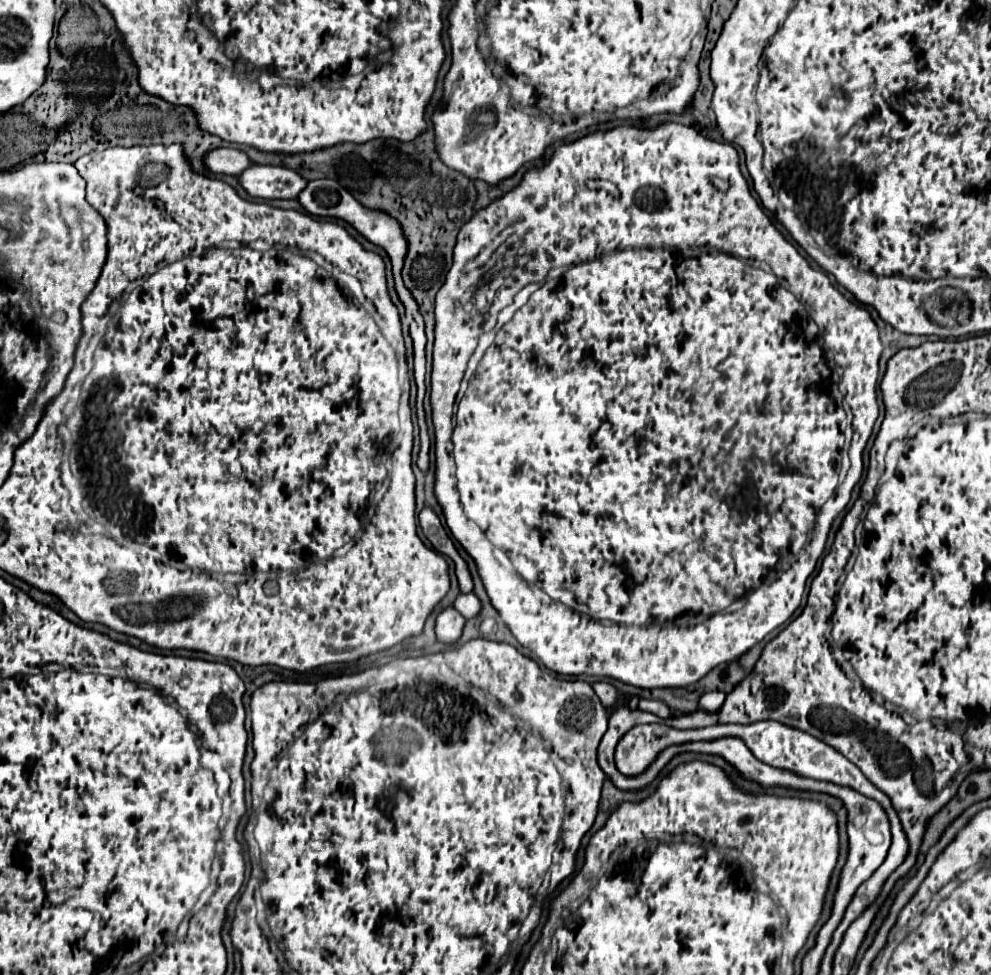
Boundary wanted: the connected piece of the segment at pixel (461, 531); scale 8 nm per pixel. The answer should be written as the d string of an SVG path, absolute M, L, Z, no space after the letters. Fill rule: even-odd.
M664 123L664 125L660 125L660 127L656 127L656 129L652 129L652 131L650 131L650 129L638 129L638 127L628 127L628 125L622 125L622 127L616 127L616 129L612 129L612 131L606 131L606 133L592 133L592 135L586 135L586 137L582 137L582 139L578 139L578 141L574 141L574 143L566 143L566 145L560 145L560 147L558 147L558 149L556 149L556 153L554 153L554 157L552 157L552 159L550 159L550 163L546 163L546 165L544 165L544 167L540 167L540 169L530 169L530 171L528 171L528 173L526 173L526 175L524 175L524 179L522 179L522 183L520 183L520 185L518 185L518 187L514 187L514 189L512 189L512 191L508 191L508 193L506 193L506 195L504 195L504 197L500 197L500 199L496 199L496 201L492 201L492 203L490 203L490 205L488 205L488 207L484 207L484 209L480 209L480 211L478 211L478 213L476 213L476 215L474 215L474 217L472 217L472 219L470 219L470 221L468 221L468 223L466 223L466 225L464 225L464 227L462 227L462 229L460 229L460 233L458 233L458 243L456 243L456 247L454 247L454 263L452 263L452 269L450 269L450 271L448 271L448 275L446 275L446 283L444 283L444 285L442 285L442 289L440 289L440 291L438 291L438 295L436 295L436 341L434 341L434 367L432 367L432 395L430 395L430 401L432 401L432 421L434 421L434 429L436 429L436 487L434 487L434 489L436 489L436 499L438 499L438 503L440 503L440 505L442 505L442 509L444 509L444 517L446 517L446 523L448 523L448 527L450 527L450 531L452 531L452 535L454 535L454 537L456 537L456 539L458 539L458 541L460 541L460 543L462 543L462 547L464 547L464 549L466 549L466 551L468 551L468 553L470 553L470 555L472 555L472 557L474 557L474 561L476 561L476 565L478 565L478 573L480 573L480 577L482 577L482 581L484 581L484 587L486 587L486 591L488 591L488 597L490 597L490 601L492 601L492 605L494 605L494 607L496 607L496 609L498 609L498 613L500 613L500 617L502 617L502 619L504 619L504 623L506 623L506 625L508 625L508 629L510 629L510 631L512 631L512 633L514 633L514 637L516 637L516 639L518 639L518 641L517 641L517 643L516 643L516 645L514 645L514 646L513 646L513 647L515 647L515 648L516 648L516 649L517 649L517 650L518 650L518 651L519 651L519 652L520 652L520 653L522 653L522 654L523 654L523 652L524 652L524 651L526 651L526 649L530 649L530 659L531 659L531 658L532 658L532 657L535 657L535 656L536 656L536 657L538 657L538 665L539 665L539 666L541 666L541 668L542 668L542 669L545 669L545 670L549 670L549 671L547 671L547 672L548 672L548 673L549 673L549 674L550 674L550 672L552 672L552 671L553 671L553 673L554 673L554 671L556 671L556 673L562 673L562 676L564 676L564 677L565 677L565 678L572 678L572 677L571 677L571 676L573 676L573 675L596 675L596 677L612 677L612 679L618 679L618 681L622 681L622 683L628 683L628 685L634 685L634 687L640 687L640 689L656 689L656 687L686 687L686 685L692 685L692 683L696 683L696 681L700 681L700 679L702 679L702 677L704 677L704 675L706 675L706 673L710 673L710 671L712 671L712 669L714 669L714 667L716 667L716 665L720 665L720 663L728 663L728 661L734 661L734 659L736 659L736 657L740 657L740 655L744 655L744 653L746 653L746 651L748 651L748 649L750 649L750 647L754 647L754 645L756 645L756 643L760 643L760 641L762 641L762 639L764 639L764 637L766 637L766 635L768 635L768 633L770 633L770 631L774 631L774 629L776 629L776 627L780 627L780 625L784 625L784 623L786 623L786 621L788 621L788 619L790 619L790 617L792 617L792 613L794 613L794 611L796 611L796 609L798 609L798 607L800 607L800 601L802 601L802 593L804 593L804 587L806 587L806 579L808 579L808 577L810 577L810 573L812 573L812 571L814 571L814 567L816 567L816 561L818 561L818 557L820 557L820 555L822 555L822 551L824 551L824 545L826 545L826 537L828 537L828 531L830 531L830 525L832 525L832 521L834 521L834 517L836 517L836 515L838 515L838 513L840 513L840 511L842 511L842 509L844 509L844 507L846 507L846 505L848 505L848 501L850 501L850 493L852 493L852 487L854 487L854 485L856 485L856 483L858 483L858 481L860 481L860 475L862 475L862 451L864 451L864 447L866 447L866 441L868 441L868 437L870 437L870 433L872 433L872 427L874 427L874 423L876 423L876 419L878 419L878 403L876 403L876 381L878 381L878 373L876 373L876 371L878 371L878 359L880 359L880 353L882 353L882 343L880 343L880 337L878 337L878 327L876 327L876 323L874 323L874 319L872 319L872 317L870 317L870 313L868 313L868 311L866 311L866 309L864 309L864 307L860 307L860 305L856 305L856 303L852 303L852 301L848 301L848 299L846 299L846 297L844 297L844 295L842 295L842 293L840 293L840 291L839 291L839 290L840 290L840 289L839 289L839 288L838 288L838 287L837 287L837 286L836 286L836 285L835 285L835 282L836 282L836 281L833 281L833 280L831 280L831 279L830 279L830 275L829 275L829 274L828 274L828 273L827 273L827 272L826 272L826 271L825 271L825 270L824 270L824 269L822 269L822 268L821 268L821 267L820 267L820 266L819 266L819 265L818 265L818 263L816 263L816 261L813 261L813 260L814 260L814 259L812 259L812 258L811 258L811 257L810 257L810 256L809 256L809 255L808 255L808 254L807 254L807 256L808 256L808 258L806 258L806 257L804 257L804 256L803 256L803 255L802 255L802 254L801 254L801 253L800 253L800 252L799 252L799 251L798 251L798 249L797 249L797 248L796 248L796 247L795 247L795 246L794 246L794 245L793 245L793 244L792 244L792 243L791 243L791 242L789 242L789 240L787 240L787 239L786 239L786 238L785 238L785 237L784 237L784 235L783 235L783 234L782 234L782 233L781 233L781 232L780 232L780 231L778 231L778 229L776 229L776 227L774 227L774 225L772 225L772 221L770 221L770 219L768 219L768 215L766 215L766 213L764 213L764 211L762 211L762 209L760 209L760 205L758 205L758 203L756 203L756 201L754 201L754 197L752 197L752 193L750 193L750 189L748 189L748 183L746 183L746 179L744 179L744 177L742 177L742 173L740 173L740 161L738 161L738 153L736 153L736 149L734 149L734 147L732 147L732 145L730 145L730 143L718 143L718 141L712 141L712 139L706 139L706 137L702 137L702 135L700 135L700 133L698 133L698 131L696 131L696 129L692 129L692 127L686 127L686 125L678 125L678 123ZM586 179L608 179L608 181L612 181L612 183L614 183L614 185L616 185L616 187L618 187L618 191L620 191L620 199L614 199L614 197L612 197L612 195L608 195L608 193L606 193L606 191L592 191L592 189L588 189L588 187L586 187ZM722 183L726 183L726 185L730 185L730 187L728 187L728 189L726 189L726 191L722 191L722 187L720 187L720 185L722 185ZM500 245L502 245L502 261L500 261L500 255L498 255L498 263L496 263L496 259L494 259L494 255L492 255L492 254L493 254L493 253L494 253L494 251L496 251L496 250L497 250L497 249L498 249L498 247L500 247ZM478 303L484 303L484 307L482 307L482 309L466 309L466 307L476 307L476 305L478 305ZM825 333L828 333L828 339L830 339L830 343L832 343L832 347L834 347L834 349L835 349L835 350L836 350L836 352L835 352L835 353L836 353L836 361L837 361L837 365L838 365L838 366L840 366L840 367L842 367L842 369L843 369L843 370L844 370L844 373L843 373L843 378L842 378L842 381L841 381L841 383L840 383L840 387L842 387L842 388L843 388L843 391L842 391L842 392L843 392L843 393L844 393L844 396L845 396L845 401L842 401L842 393L836 393L836 385L838 385L838 381L840 381L840 377L838 377L838 375L826 375L826 359L824 359L824 355L822 355L822 353L816 353L816 343L820 343L820 341L816 341L816 340L817 340L817 339L818 339L818 336L819 336L819 335L821 335L821 336L823 336L823 335L824 335L824 334L825 334ZM466 367L468 367L468 369L470 369L470 371L474 371L474 369L476 369L476 375L474 375L474 379L472 379L472 381L470 381L470 385L468 385L468 389L466 389L466 395L464 395L464 397L462 397L462 401L460 401L460 405L458 405L458 413L456 413L456 429L454 429L454 427L452 427L452 415L454 415L454 411L452 411L452 409L454 409L454 405L455 405L455 402L456 402L456 401L454 401L454 399L456 399L456 393L458 393L458 389L460 389L460 383L462 383L462 379L464 379L464 371L466 371ZM818 419L824 419L824 421L822 421L822 423L824 423L824 425L822 425L822 427L824 427L824 429L822 429L822 427L818 427Z

